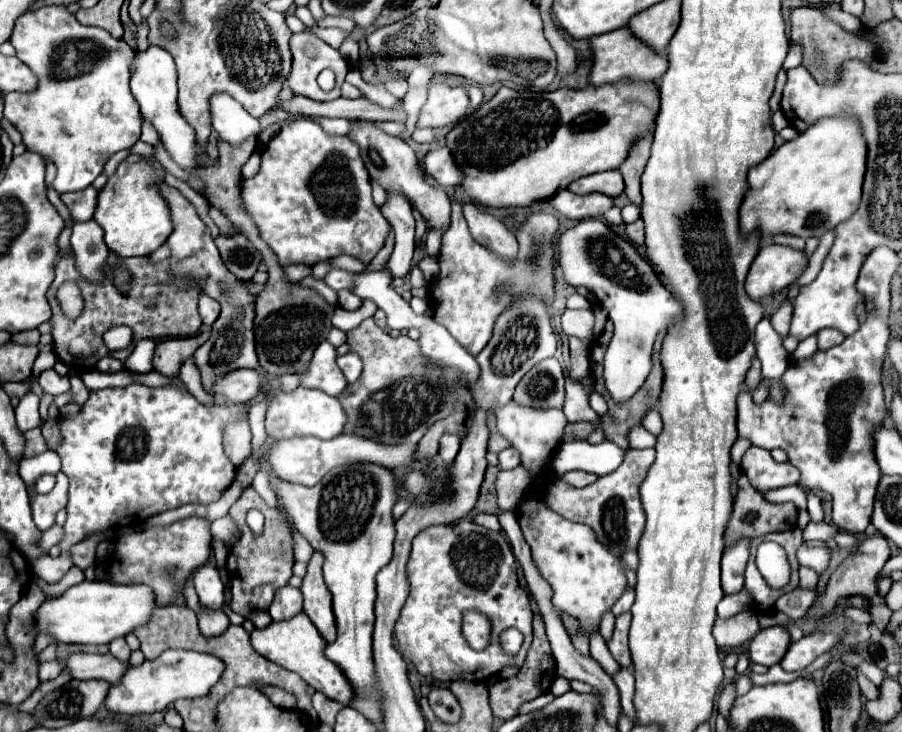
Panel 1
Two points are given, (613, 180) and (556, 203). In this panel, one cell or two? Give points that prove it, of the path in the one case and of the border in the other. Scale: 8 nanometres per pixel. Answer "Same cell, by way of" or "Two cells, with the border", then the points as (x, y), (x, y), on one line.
Two cells, with the border (568, 189), (569, 191), (572, 191), (576, 194), (589, 194), (597, 192), (613, 198)

